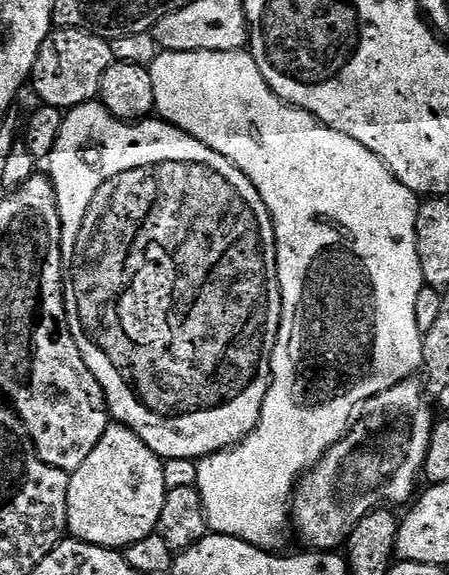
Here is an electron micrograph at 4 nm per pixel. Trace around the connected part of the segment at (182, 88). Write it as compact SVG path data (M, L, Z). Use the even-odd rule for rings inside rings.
M167 50L159 53L158 59L148 69L152 76L152 88L156 88L154 108L157 117L163 122L171 122L185 134L190 134L196 140L208 144L208 148L220 152L220 156L224 156L232 165L240 168L240 172L244 172L244 176L252 180L256 192L260 192L260 196L266 202L270 218L274 221L278 253L278 283L282 293L282 319L278 329L278 339L270 357L270 391L266 394L256 429L237 446L231 446L229 450L219 450L217 454L208 454L201 459L197 463L198 479L196 479L196 485L202 497L202 507L206 513L206 525L213 533L239 538L248 544L260 547L261 550L274 552L285 540L286 530L288 534L288 523L292 518L294 487L298 485L298 479L312 469L326 455L328 448L332 448L332 444L336 444L338 439L346 433L356 411L365 406L368 399L375 398L377 394L392 388L397 382L407 381L414 376L414 373L419 373L423 369L424 331L416 324L416 296L420 296L420 292L424 289L416 236L420 198L408 188L404 188L404 184L400 184L400 180L396 180L396 176L392 176L388 167L375 154L368 152L364 144L356 144L352 136L344 136L322 122L316 121L307 110L298 110L295 106L288 106L281 102L276 92L272 92L272 88L264 80L264 76L260 76L260 68L256 68L256 60L246 50L236 52Z

